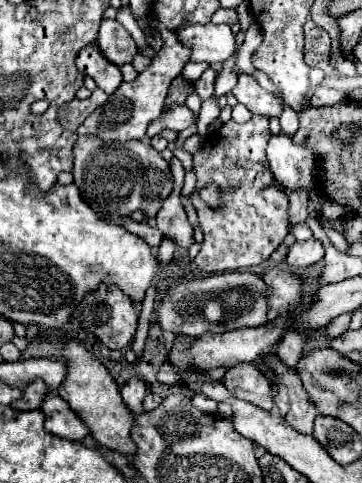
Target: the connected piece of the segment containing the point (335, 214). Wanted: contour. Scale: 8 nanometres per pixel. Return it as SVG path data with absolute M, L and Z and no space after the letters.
M328 201L321 209L321 217L329 220L339 220L343 216L343 208L336 202Z

